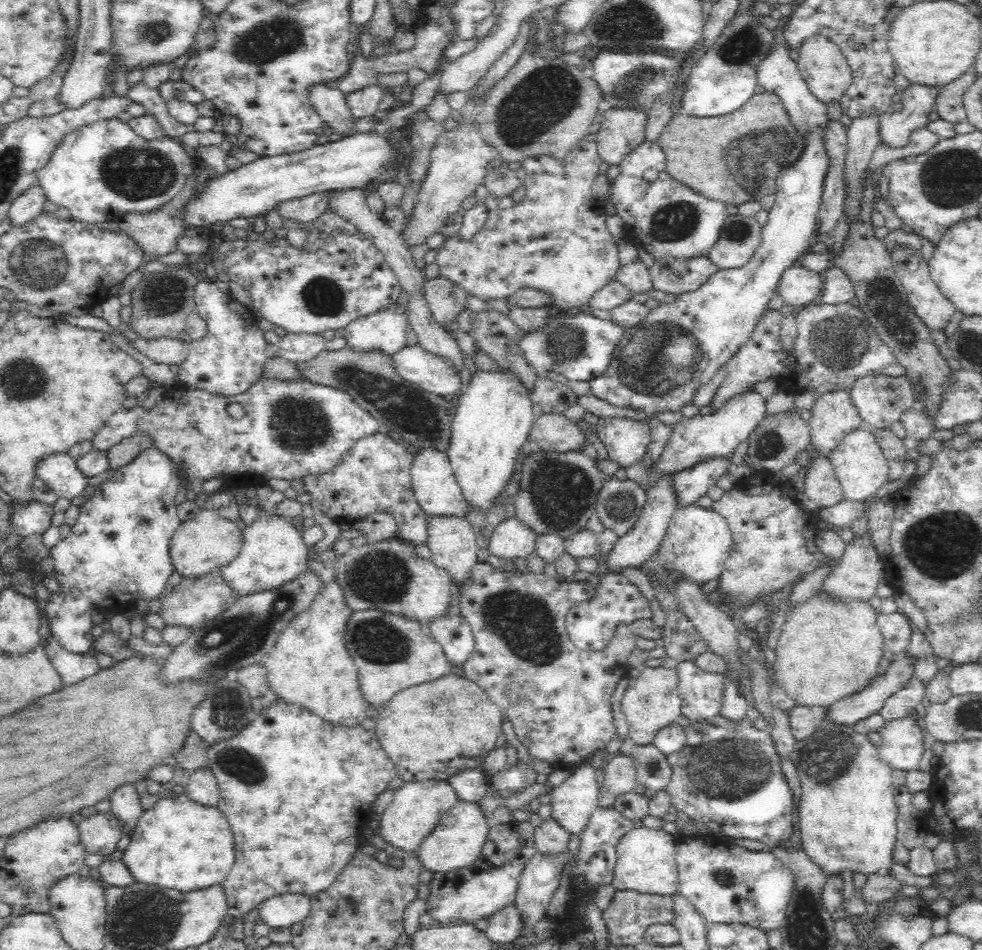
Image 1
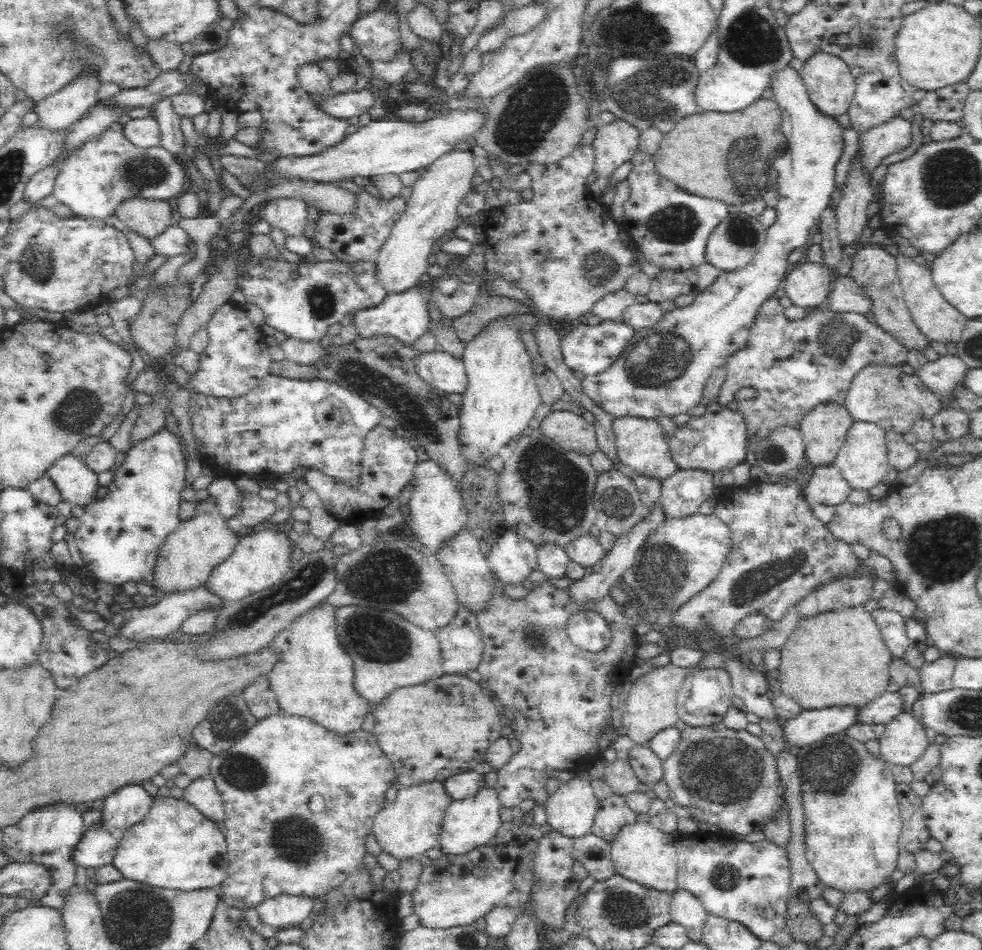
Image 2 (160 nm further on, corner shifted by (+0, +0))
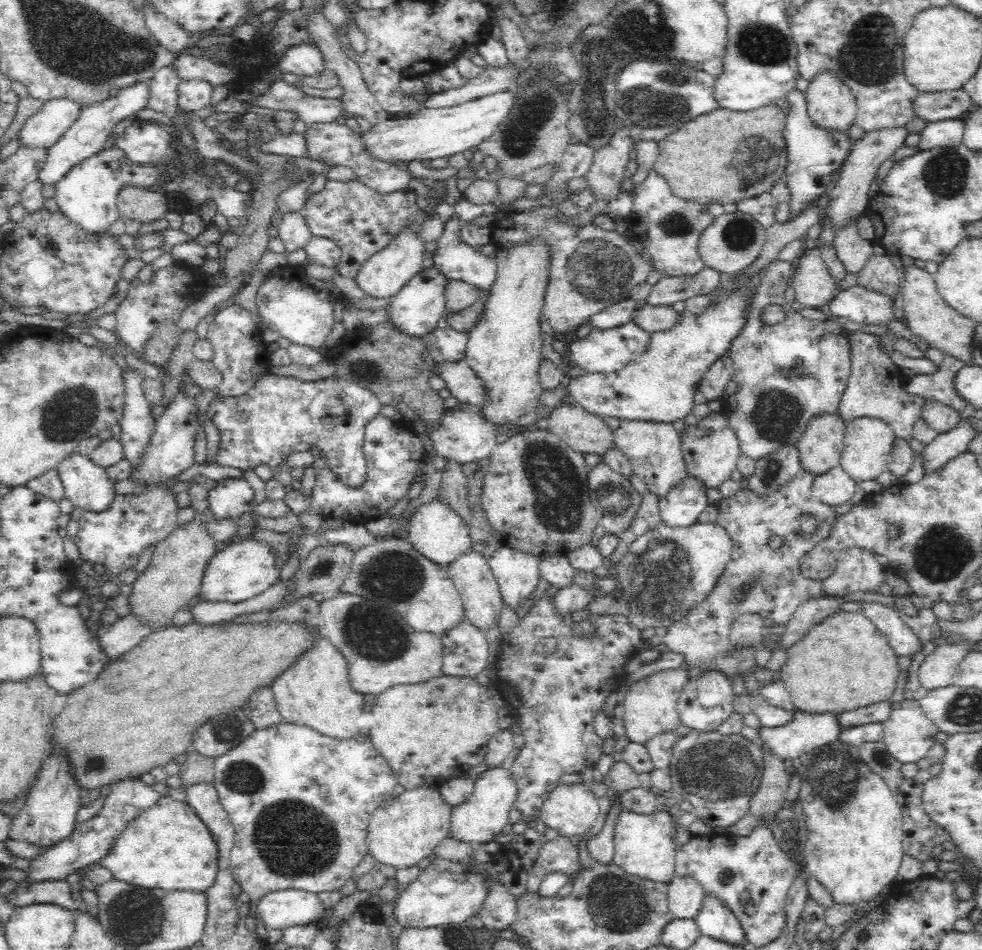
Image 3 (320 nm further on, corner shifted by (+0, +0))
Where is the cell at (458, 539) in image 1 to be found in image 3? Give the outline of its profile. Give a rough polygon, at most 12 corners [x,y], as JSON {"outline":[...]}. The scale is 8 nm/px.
{"outline":[[470,548],[446,570],[464,616],[486,632],[504,605],[489,560]]}

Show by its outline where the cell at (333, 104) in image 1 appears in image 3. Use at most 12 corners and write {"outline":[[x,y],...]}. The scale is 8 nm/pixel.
{"outline":[[314,44],[288,47],[281,56],[289,78],[325,72]]}

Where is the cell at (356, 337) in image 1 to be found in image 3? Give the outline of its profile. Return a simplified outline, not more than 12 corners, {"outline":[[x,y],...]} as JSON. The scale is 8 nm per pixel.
{"outline":[[434,266],[388,297],[385,322],[423,337],[443,323],[446,278]]}

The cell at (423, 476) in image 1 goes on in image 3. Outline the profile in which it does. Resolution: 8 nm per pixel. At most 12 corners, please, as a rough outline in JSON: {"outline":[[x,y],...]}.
{"outline":[[440,497],[406,520],[404,540],[444,568],[471,548],[467,522]]}

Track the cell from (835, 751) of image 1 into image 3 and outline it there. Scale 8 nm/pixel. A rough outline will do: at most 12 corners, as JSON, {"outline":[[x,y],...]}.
{"outline":[[842,742],[797,762],[804,855],[833,903],[901,865],[903,818]]}

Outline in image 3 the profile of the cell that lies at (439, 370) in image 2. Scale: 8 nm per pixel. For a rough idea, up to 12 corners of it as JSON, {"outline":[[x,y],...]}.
{"outline":[[465,359],[435,362],[458,401],[477,405],[485,390]]}

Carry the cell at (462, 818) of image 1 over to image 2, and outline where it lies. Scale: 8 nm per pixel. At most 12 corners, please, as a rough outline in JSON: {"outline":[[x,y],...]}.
{"outline":[[494,788],[452,801],[437,847],[460,856],[484,846],[502,824]]}

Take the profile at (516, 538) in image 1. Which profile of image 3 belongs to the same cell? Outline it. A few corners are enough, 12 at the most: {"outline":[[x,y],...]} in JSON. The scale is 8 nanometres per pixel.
{"outline":[[500,545],[489,559],[516,611],[540,580],[541,558]]}

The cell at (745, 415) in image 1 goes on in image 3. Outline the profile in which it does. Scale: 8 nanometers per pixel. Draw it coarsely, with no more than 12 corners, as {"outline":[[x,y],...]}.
{"outline":[[708,414],[678,435],[688,474],[708,489],[743,453],[728,417]]}

